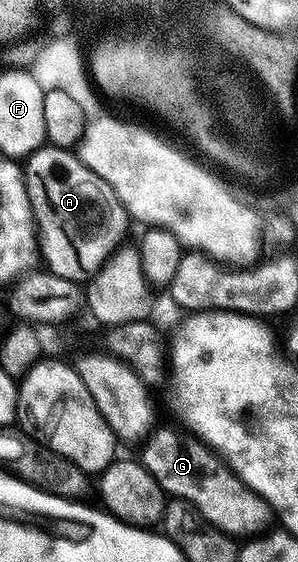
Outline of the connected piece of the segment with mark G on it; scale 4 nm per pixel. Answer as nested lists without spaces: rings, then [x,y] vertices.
[[[163,427],[157,428],[143,446],[142,463],[150,475],[158,479],[165,494],[169,498],[193,505],[211,525],[218,527],[218,531],[227,537],[251,539],[269,532],[274,525],[270,503],[241,483],[233,469],[228,468],[207,445],[180,433]]]

